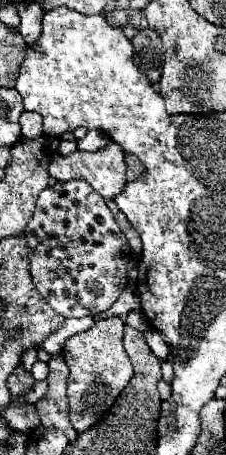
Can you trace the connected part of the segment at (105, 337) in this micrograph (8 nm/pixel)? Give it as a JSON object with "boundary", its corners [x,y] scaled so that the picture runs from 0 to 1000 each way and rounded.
{"boundary":[[[487,697],[425,705],[389,727],[319,736],[283,767],[274,785],[310,811],[301,824],[301,890],[310,890],[310,930],[363,952],[416,938],[504,890],[531,859],[584,833],[584,798],[540,763],[549,705],[531,697]]]}

